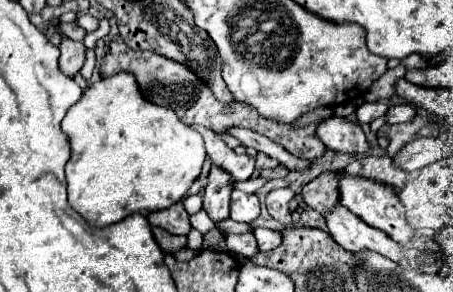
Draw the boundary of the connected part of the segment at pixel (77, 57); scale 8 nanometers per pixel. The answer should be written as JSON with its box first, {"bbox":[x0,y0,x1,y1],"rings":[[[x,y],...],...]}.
{"bbox":[59,38,85,78],"rings":[[[63,38],[59,48],[61,48],[59,68],[65,76],[73,78],[85,64],[85,46],[83,46],[83,42],[73,42],[69,38]]]}

